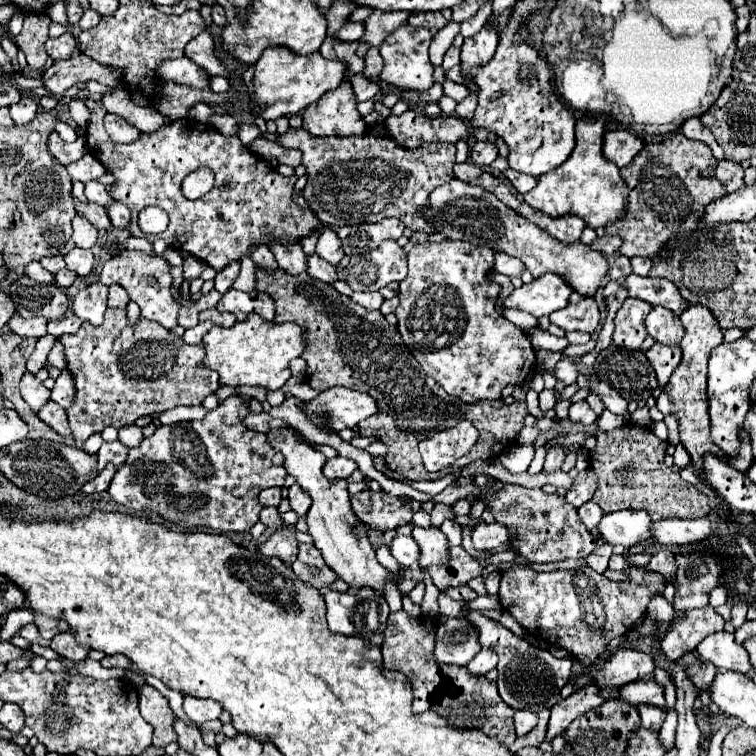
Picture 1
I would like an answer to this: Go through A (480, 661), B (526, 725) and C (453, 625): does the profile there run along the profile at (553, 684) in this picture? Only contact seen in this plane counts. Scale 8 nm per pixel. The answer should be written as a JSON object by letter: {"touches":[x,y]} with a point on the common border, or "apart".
{"A":{"touches":[494,653]},"B":{"touches":[527,710]},"C":{"touches":[470,625]}}

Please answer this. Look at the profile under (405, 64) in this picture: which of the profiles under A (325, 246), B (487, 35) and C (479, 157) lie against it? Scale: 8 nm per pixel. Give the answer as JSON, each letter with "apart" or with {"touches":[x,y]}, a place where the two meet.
{"A":"apart","B":"apart","C":"apart"}

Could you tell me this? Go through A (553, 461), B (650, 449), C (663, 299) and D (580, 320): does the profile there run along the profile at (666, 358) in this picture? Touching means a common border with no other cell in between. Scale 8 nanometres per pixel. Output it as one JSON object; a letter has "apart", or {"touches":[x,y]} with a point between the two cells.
{"A":"apart","B":"apart","C":"apart","D":"apart"}

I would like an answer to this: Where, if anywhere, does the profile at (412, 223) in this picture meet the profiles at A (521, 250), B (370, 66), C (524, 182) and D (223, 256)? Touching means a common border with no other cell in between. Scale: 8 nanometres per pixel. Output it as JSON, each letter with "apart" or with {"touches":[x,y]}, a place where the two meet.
{"A":{"touches":[428,203]},"B":"apart","C":"apart","D":{"touches":[315,215]}}

